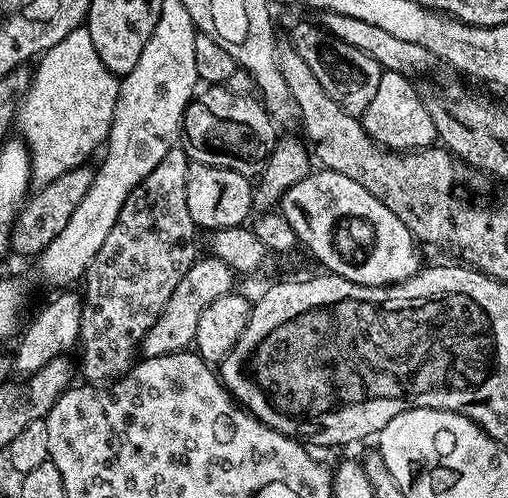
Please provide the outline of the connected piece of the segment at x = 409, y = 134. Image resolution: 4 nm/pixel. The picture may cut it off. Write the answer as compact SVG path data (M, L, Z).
M384 71L381 74L378 89L362 116L366 133L379 147L403 153L421 151L437 142L434 121L426 109L421 92L416 92L412 83L415 82L409 76L397 71Z

